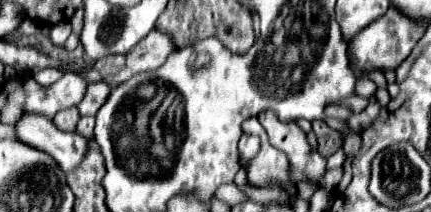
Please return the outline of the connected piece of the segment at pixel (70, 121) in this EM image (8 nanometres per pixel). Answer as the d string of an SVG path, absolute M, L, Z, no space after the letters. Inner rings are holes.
M73 107L73 109L59 111L59 113L53 117L53 123L55 123L59 129L65 129L65 131L75 131L75 129L77 129L79 119L81 119L81 115L79 115L77 107Z

